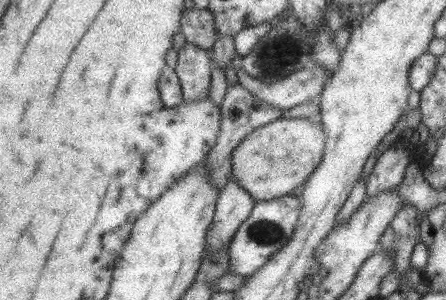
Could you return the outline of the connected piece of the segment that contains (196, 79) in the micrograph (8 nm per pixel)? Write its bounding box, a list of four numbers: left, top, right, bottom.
[174,43,213,101]

